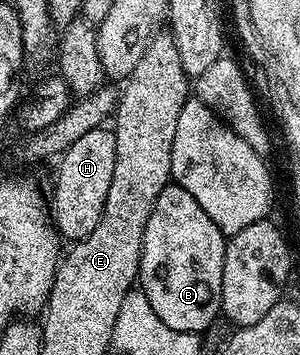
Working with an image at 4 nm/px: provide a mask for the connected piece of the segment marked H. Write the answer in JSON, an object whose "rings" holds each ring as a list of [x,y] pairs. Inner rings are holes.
{"rings":[[[100,127],[81,135],[73,147],[58,158],[59,174],[55,177],[55,194],[49,197],[49,217],[60,238],[74,243],[83,240],[97,227],[101,211],[105,207],[105,195],[109,195],[109,183],[113,179],[113,159],[117,151],[115,134],[110,128]]]}

